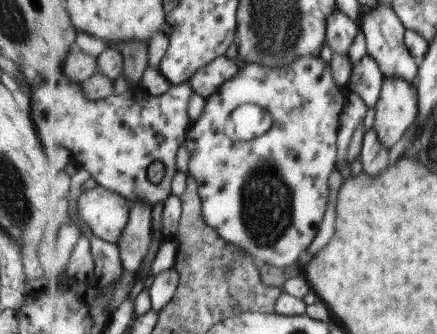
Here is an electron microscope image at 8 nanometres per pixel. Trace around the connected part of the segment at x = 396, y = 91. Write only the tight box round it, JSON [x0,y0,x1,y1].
[373,77,419,147]

